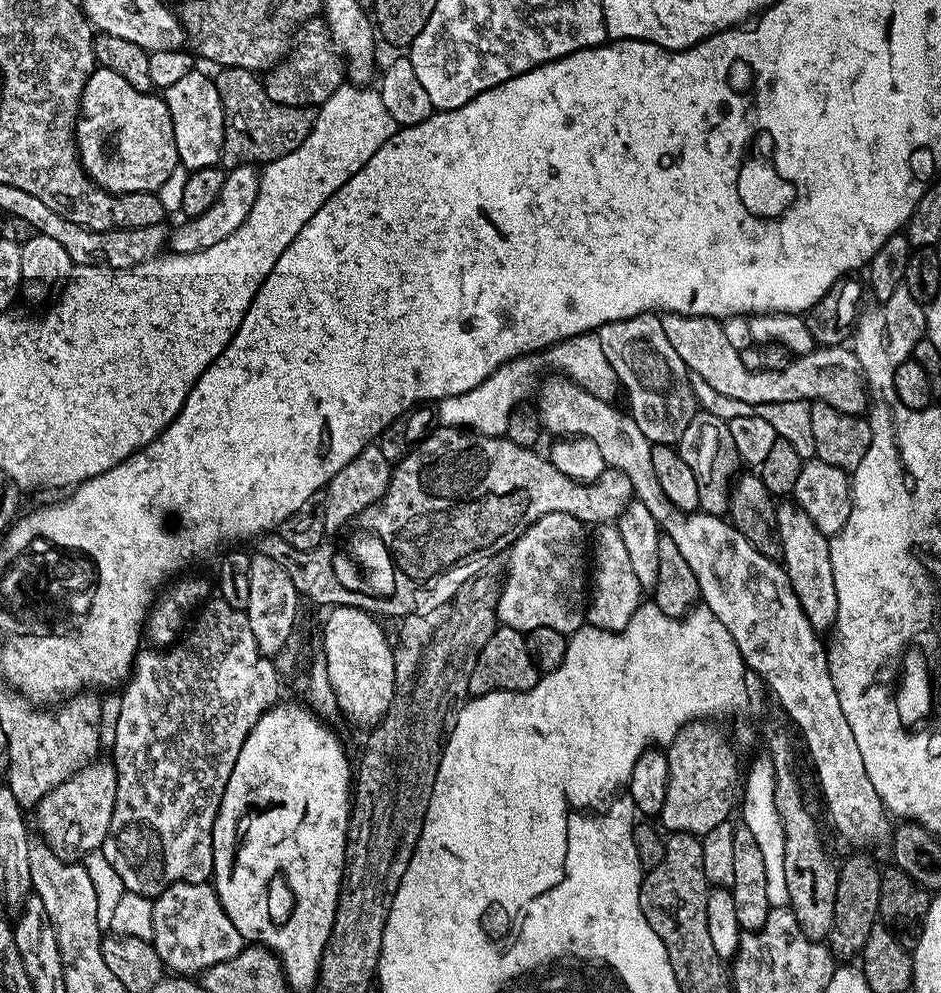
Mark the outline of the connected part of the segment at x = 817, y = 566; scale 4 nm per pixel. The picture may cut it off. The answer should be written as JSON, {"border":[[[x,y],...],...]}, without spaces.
{"border":[[[795,502],[776,504],[776,525],[782,542],[782,565],[805,611],[817,630],[831,629],[836,622],[838,594],[834,590],[834,566],[830,566],[830,540],[814,526],[810,514]]]}

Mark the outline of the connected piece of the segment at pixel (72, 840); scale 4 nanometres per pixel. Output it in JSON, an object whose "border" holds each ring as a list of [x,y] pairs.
{"border":[[[93,759],[83,765],[68,780],[64,780],[57,788],[50,791],[35,805],[36,818],[40,822],[39,835],[54,854],[58,854],[63,860],[79,861],[89,852],[99,849],[110,830],[110,818],[114,814],[114,802],[116,801],[116,765],[111,759]]]}

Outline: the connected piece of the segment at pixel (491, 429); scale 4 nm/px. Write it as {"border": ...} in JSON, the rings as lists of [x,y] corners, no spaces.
{"border":[[[585,334],[569,340],[561,340],[559,344],[545,348],[542,355],[529,354],[516,360],[509,360],[494,374],[490,374],[474,390],[466,390],[466,394],[454,394],[450,398],[439,401],[438,420],[443,427],[459,428],[480,433],[482,436],[504,436],[508,430],[510,418],[517,411],[520,399],[532,388],[532,379],[543,370],[544,364],[553,373],[568,377],[582,389],[590,392],[595,398],[608,403],[616,400],[622,385],[610,366],[610,358],[602,351],[599,335]]]}

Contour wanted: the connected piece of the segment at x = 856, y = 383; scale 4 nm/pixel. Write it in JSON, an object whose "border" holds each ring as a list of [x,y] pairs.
{"border":[[[669,312],[662,319],[662,330],[666,330],[666,338],[670,341],[670,346],[674,346],[674,351],[678,353],[678,358],[682,358],[689,373],[702,378],[702,382],[706,382],[709,386],[714,386],[718,394],[726,394],[726,398],[738,398],[738,402],[751,404],[806,400],[829,404],[834,406],[834,410],[851,416],[867,413],[868,402],[870,403],[868,385],[865,383],[862,366],[859,365],[859,360],[851,347],[817,346],[806,355],[793,358],[790,366],[786,366],[786,370],[770,370],[765,367],[748,370],[739,357],[739,351],[734,350],[734,346],[730,346],[730,341],[726,339],[726,330],[719,319],[710,316],[683,316],[677,312]]]}

